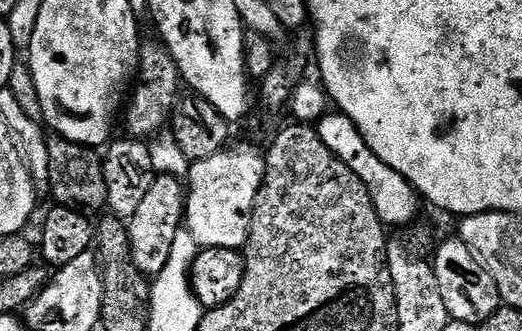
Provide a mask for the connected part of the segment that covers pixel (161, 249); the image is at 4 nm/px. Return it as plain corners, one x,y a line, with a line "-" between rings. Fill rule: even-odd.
158,174
151,189
147,189
135,217
127,220
133,263
145,276
156,277
163,273
163,265
167,265
171,258
171,245
175,242
175,233
179,233
186,222
186,200
187,191
178,176

